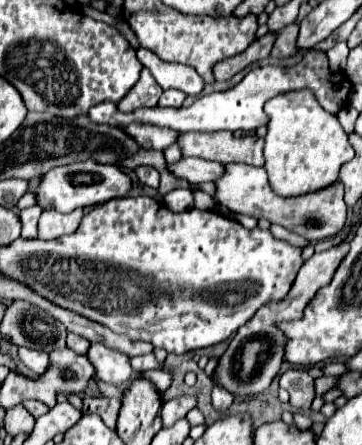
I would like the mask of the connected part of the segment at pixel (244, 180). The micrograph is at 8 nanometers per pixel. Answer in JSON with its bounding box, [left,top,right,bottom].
[212,163,346,241]

